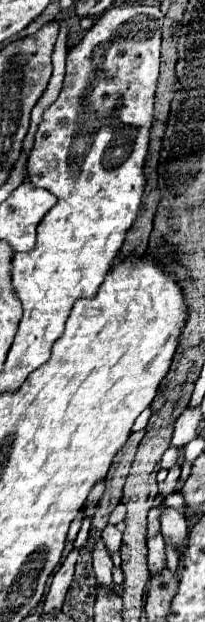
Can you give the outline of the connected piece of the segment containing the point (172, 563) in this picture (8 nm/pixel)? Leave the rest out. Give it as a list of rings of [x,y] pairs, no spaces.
[[[165,539],[165,545],[167,568],[172,573],[175,573],[179,565],[178,552],[174,549],[174,547],[171,545],[171,542],[168,539]]]

